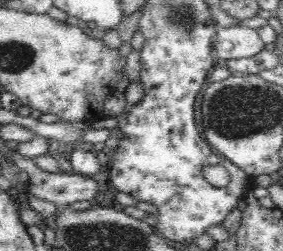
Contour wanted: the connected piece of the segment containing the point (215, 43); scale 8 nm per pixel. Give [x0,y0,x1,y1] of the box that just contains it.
[212,25,264,64]

